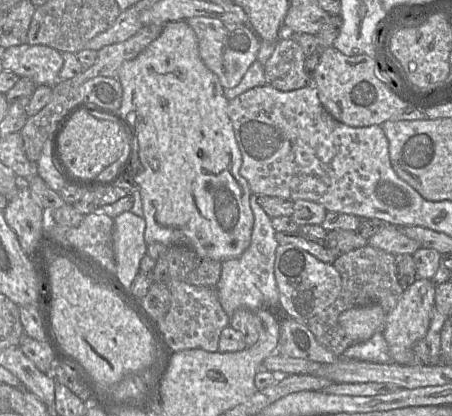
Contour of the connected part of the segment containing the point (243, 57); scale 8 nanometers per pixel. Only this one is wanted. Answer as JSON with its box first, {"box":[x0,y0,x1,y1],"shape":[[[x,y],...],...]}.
{"box":[186,16,261,89],"shape":[[[198,16],[186,22],[196,34],[199,56],[206,67],[218,76],[225,89],[237,86],[250,65],[257,60],[261,41],[255,32],[248,25],[227,23],[217,18]]]}

